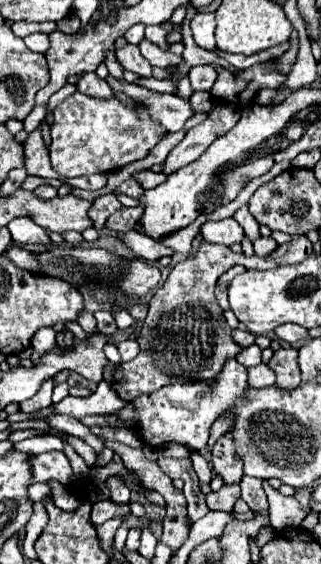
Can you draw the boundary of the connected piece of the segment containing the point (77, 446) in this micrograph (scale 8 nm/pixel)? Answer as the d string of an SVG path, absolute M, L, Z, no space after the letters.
M66 436L66 440L72 444L72 448L86 460L86 464L88 464L88 468L96 468L96 452L84 442L84 440L80 440L80 438L76 438L76 436Z

